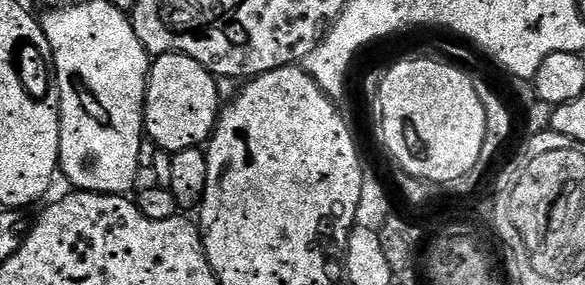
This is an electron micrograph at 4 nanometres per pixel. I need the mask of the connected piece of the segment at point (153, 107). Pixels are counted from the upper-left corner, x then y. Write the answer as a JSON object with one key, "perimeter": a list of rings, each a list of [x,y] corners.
{"perimeter":[[[161,53],[148,70],[148,90],[144,96],[146,137],[157,150],[169,154],[203,146],[211,138],[222,112],[217,78],[190,55]]]}

